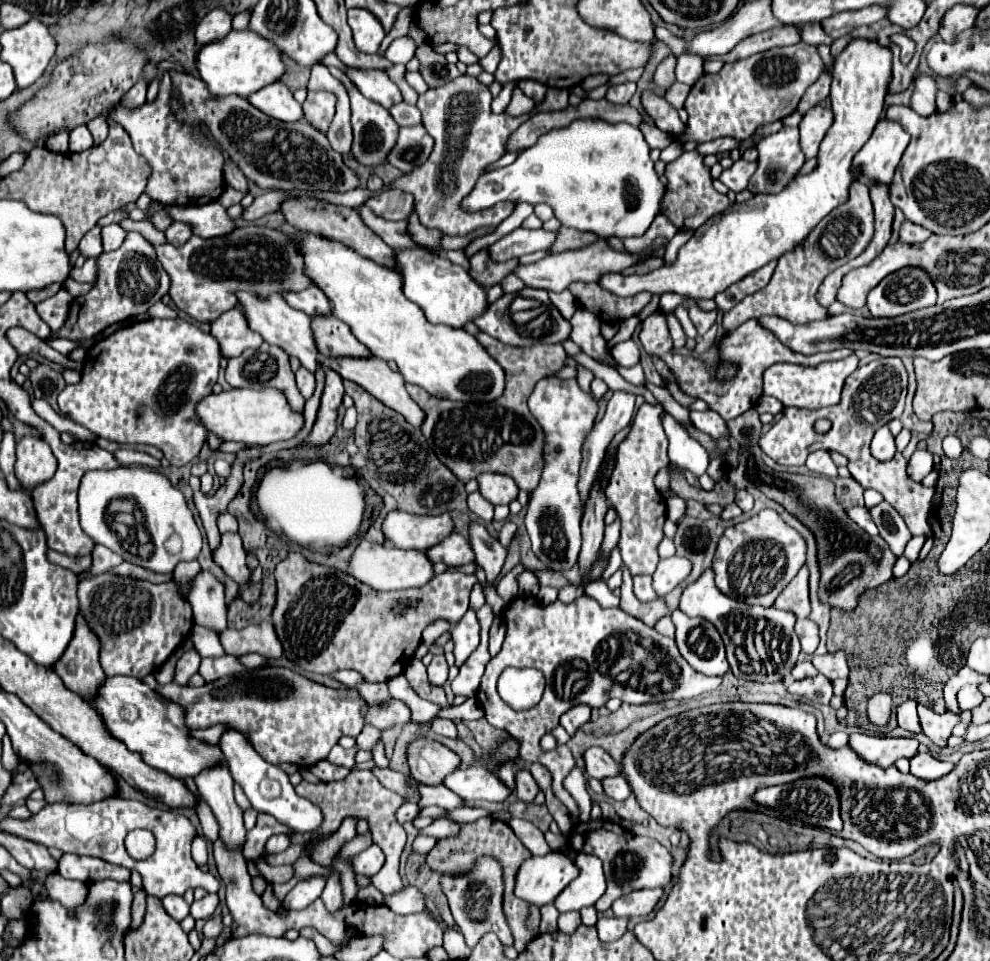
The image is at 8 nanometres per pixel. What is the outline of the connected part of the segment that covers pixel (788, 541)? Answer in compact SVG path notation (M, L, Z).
M765 509L724 531L714 555L712 569L716 573L716 587L724 595L748 605L770 607L774 605L776 597L784 591L784 587L796 577L804 561L806 561L804 537L785 523L776 511Z

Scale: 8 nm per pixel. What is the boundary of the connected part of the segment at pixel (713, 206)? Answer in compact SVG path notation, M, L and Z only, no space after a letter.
M682 153L678 159L666 165L664 171L668 185L660 201L660 213L670 219L670 223L676 229L688 229L688 227L700 227L708 217L722 213L730 207L730 201L726 195L720 195L712 187L710 169L702 165L702 157L698 153Z

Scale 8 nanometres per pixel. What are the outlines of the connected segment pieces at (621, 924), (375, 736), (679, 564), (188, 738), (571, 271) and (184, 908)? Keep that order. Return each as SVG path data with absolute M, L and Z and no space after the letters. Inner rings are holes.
M602 917L598 919L598 935L602 941L618 941L626 933L626 923L628 919L618 919L618 917Z
M364 727L364 731L356 737L358 749L366 749L366 751L372 751L378 741L380 741L380 731L372 727Z
M668 557L660 559L652 581L654 581L654 591L658 597L666 597L672 589L676 589L682 581L686 581L692 573L692 563L684 557Z
M108 677L92 705L104 717L112 737L122 741L130 751L138 751L144 761L176 779L194 779L200 771L226 765L220 745L196 739L186 727L186 713L174 701L168 701L136 677Z
M600 239L592 245L576 249L576 251L556 253L556 255L550 255L550 257L536 261L536 263L530 263L530 265L516 265L512 273L516 277L520 277L526 287L544 289L544 291L564 291L574 281L598 281L600 275L610 273L610 271L620 273L634 263L636 263L636 257L632 257L628 253L616 253L614 249L608 247L608 243L604 239Z
M176 895L164 897L164 899L162 899L162 905L164 905L164 909L168 911L168 915L174 917L176 921L182 921L184 917L190 915L190 905L188 905L182 897L176 897Z

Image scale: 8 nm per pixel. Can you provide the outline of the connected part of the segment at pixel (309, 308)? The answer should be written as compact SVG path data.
M316 285L312 289L306 289L300 293L284 293L284 299L288 301L290 307L304 311L308 317L332 315L332 307L330 307L328 297Z

